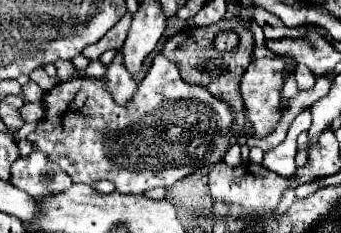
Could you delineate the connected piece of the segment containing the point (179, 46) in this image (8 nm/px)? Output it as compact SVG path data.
M213 24L213 26L205 26L205 28L189 28L187 32L177 32L171 38L163 40L161 46L161 54L165 58L169 58L173 64L177 64L179 74L183 80L187 80L189 84L197 84L203 86L205 90L209 90L215 98L221 98L235 115L234 124L232 126L233 135L236 136L243 129L245 124L244 108L241 104L241 96L237 96L237 84L245 72L245 68L251 62L251 54L253 54L253 34L247 28L237 30L241 36L241 44L237 52L229 52L229 54L221 54L221 52L213 52L211 50L211 38L215 36L215 32L221 28L221 24Z

